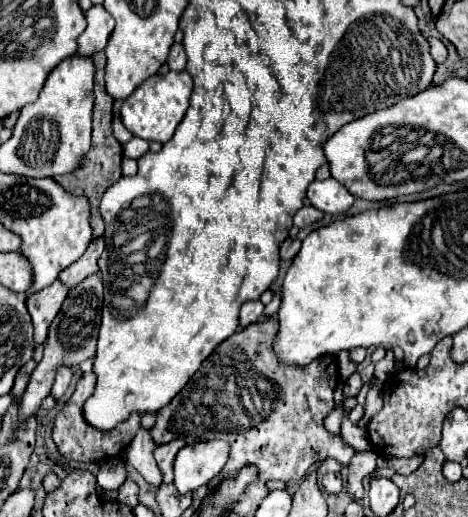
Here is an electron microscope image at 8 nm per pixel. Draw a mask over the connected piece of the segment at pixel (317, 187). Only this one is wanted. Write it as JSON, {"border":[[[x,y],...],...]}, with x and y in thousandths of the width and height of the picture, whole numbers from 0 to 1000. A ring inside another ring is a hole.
{"border":[[[671,348],[658,360],[658,387],[692,414],[731,414],[756,395],[756,379],[722,348]]]}

